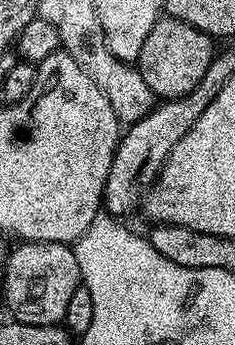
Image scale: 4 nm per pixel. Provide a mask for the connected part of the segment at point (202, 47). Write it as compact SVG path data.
M162 17L157 24L147 33L147 41L143 41L143 49L139 49L139 57L135 66L143 81L153 90L154 96L162 100L178 99L199 81L203 81L203 73L207 73L207 65L211 65L215 54L215 41L207 33L195 29L178 19Z

